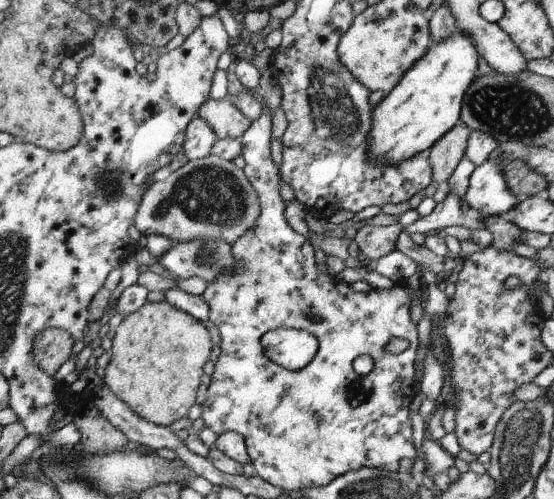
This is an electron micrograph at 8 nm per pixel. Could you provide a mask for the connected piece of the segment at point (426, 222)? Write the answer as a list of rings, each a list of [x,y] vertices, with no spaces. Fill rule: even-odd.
[[[447,190],[447,198],[436,204],[435,208],[426,217],[420,217],[414,222],[406,233],[408,235],[419,233],[423,236],[430,231],[444,231],[447,227],[467,227],[469,230],[482,229],[485,223],[482,218],[474,215],[472,211],[463,213],[461,208],[461,197],[456,192]]]

